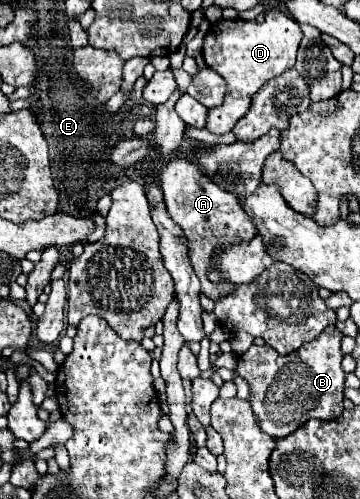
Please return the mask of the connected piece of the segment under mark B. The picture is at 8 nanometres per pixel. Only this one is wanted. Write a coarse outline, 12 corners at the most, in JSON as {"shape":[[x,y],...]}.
{"shape":[[342,332],[238,360],[260,428],[342,414]]}

